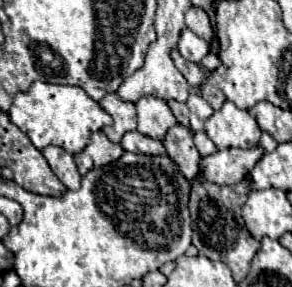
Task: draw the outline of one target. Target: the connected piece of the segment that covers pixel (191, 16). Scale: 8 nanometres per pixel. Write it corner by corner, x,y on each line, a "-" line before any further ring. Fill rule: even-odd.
191,8
187,14
185,14
185,22
187,22
187,28
191,32
195,32
199,38
203,38
205,42
211,42
215,32
213,32
213,26
211,26
211,20
209,16
205,14
205,10
201,8

